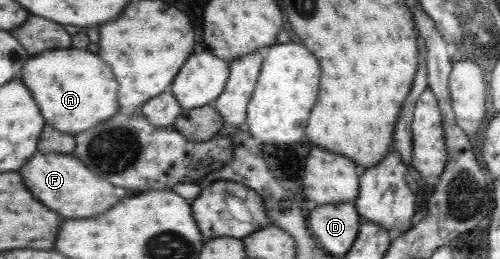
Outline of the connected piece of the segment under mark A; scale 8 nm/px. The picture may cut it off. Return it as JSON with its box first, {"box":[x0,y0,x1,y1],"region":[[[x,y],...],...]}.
{"box":[22,50,119,135],"region":[[[50,50],[30,58],[22,68],[22,80],[32,90],[44,120],[68,134],[78,135],[92,126],[119,114],[118,82],[112,70],[98,58],[97,54],[86,50]]]}

